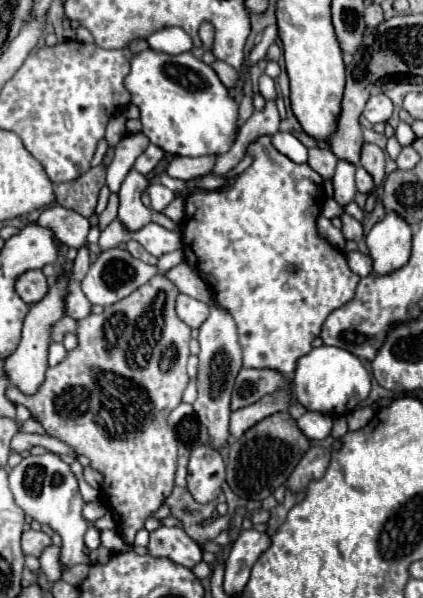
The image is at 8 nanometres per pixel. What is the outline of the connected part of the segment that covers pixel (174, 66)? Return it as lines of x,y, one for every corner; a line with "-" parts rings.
151,49
139,53
131,61
131,73
125,77
125,87
131,93
131,103
141,111
143,135
165,153
201,157
223,155
231,149
237,137
239,101
229,97
211,65
195,59
191,53
167,55

